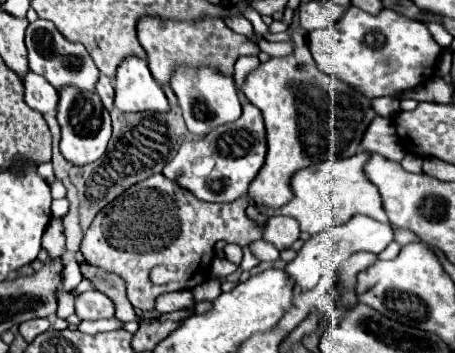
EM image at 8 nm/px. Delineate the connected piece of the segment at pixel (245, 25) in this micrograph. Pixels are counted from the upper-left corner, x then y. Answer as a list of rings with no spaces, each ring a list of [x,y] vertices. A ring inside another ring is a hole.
[[[238,16],[238,18],[234,18],[234,20],[224,20],[234,32],[238,32],[238,34],[244,34],[244,36],[252,36],[254,34],[254,26],[252,26],[252,22],[248,20],[248,18],[244,18],[244,16]]]

